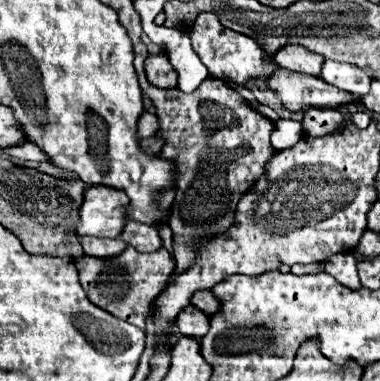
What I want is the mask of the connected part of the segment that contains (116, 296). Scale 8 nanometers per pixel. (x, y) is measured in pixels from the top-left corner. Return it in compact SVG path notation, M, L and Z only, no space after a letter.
M125 248L119 256L113 258L95 258L81 256L75 260L79 270L79 280L87 298L113 314L119 320L125 320L143 330L143 320L147 316L147 308L151 308L151 300L161 294L163 284L167 284L167 276L175 270L175 258L165 248L153 254L141 254L135 248Z

